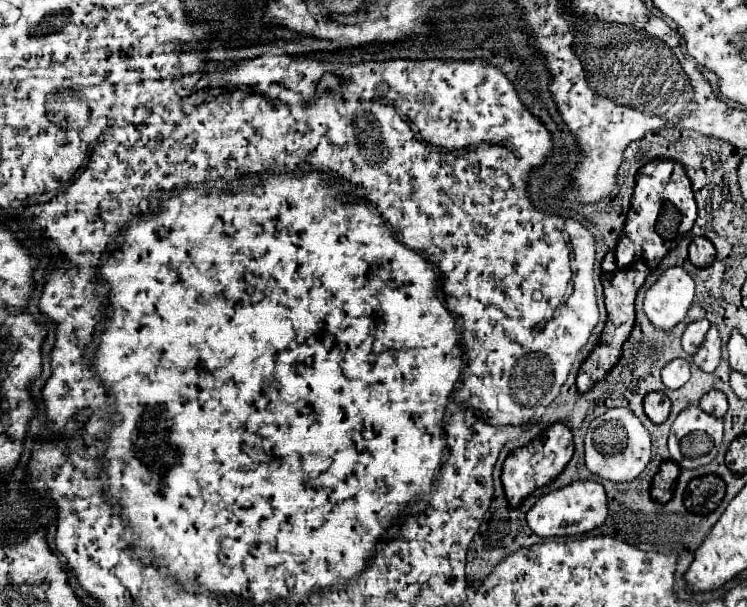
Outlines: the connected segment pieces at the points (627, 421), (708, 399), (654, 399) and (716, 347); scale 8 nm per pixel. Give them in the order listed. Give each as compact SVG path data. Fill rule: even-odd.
M607 409L589 423L585 433L585 465L593 475L609 481L631 481L647 467L649 459L651 437L631 409Z
M711 389L701 397L701 409L715 417L723 417L727 413L727 397L721 391Z
M653 391L645 397L645 413L653 423L663 423L669 417L669 409L671 409L671 403L665 393Z
M713 325L705 335L703 345L699 345L697 353L693 355L693 361L699 369L703 369L707 373L713 373L717 369L717 365L721 361L721 339L719 339L719 333Z

